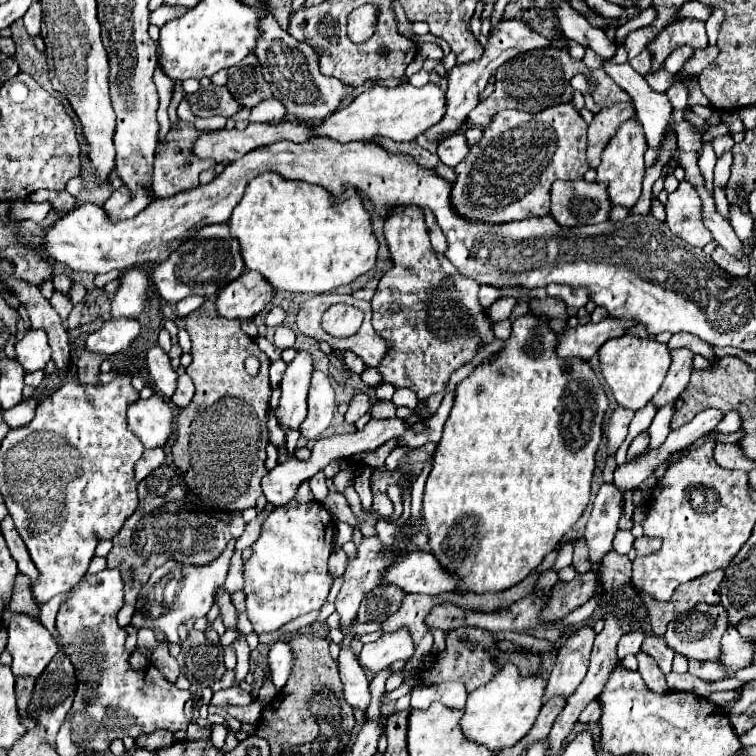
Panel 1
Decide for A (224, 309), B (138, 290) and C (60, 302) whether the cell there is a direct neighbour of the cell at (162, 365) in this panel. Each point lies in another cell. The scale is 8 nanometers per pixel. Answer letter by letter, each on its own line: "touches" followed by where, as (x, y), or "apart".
A: apart
B: apart
C: apart

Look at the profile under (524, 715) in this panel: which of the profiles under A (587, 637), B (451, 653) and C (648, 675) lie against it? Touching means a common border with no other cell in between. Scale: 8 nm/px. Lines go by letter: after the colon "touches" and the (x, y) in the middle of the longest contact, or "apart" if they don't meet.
A: touches (544, 690)
B: touches (499, 669)
C: apart

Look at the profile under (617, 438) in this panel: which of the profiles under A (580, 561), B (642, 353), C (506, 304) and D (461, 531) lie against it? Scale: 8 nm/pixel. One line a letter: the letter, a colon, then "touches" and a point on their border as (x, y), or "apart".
A: apart
B: touches (626, 408)
C: apart
D: touches (605, 422)

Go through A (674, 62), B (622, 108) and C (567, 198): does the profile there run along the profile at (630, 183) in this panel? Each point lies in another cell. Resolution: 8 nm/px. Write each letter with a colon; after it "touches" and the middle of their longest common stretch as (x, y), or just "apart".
A: apart
B: touches (608, 139)
C: touches (607, 191)

